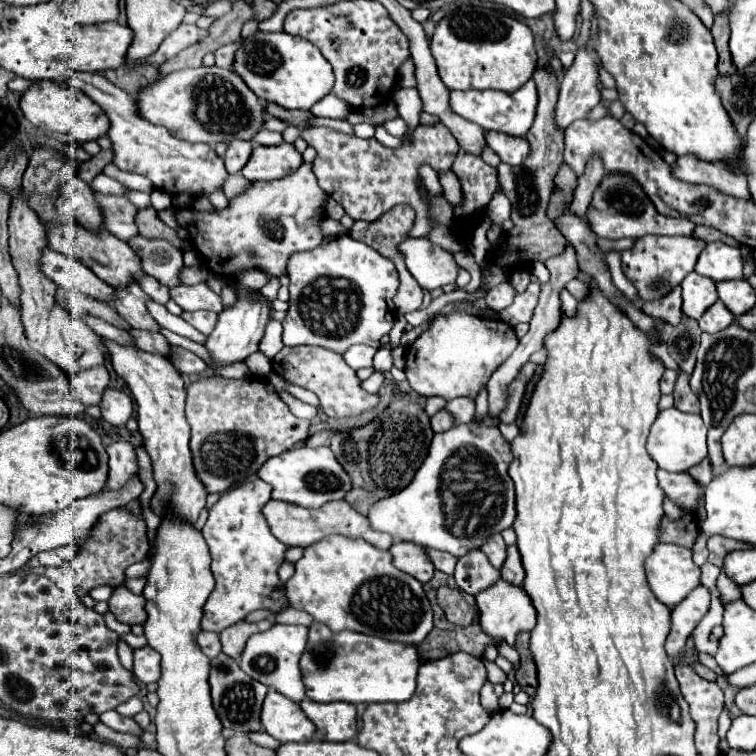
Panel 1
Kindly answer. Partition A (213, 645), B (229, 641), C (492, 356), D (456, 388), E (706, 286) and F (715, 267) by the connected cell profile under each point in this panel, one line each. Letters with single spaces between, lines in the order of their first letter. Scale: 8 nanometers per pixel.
A
B
C D
E
F

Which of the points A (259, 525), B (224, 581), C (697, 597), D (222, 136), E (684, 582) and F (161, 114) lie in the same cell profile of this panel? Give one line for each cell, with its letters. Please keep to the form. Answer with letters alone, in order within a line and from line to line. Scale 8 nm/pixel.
A B
C
D F
E

